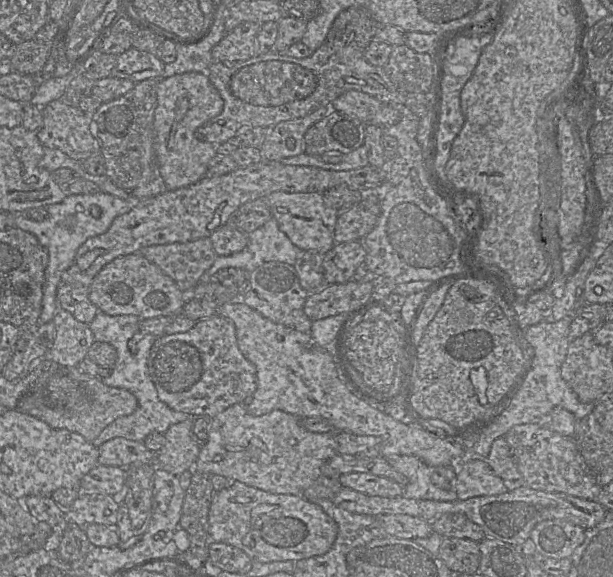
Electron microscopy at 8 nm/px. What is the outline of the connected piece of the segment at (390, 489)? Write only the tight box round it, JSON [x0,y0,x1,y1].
[339,472,404,497]

